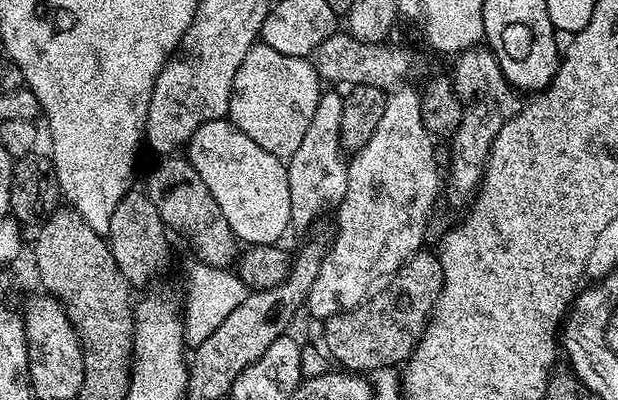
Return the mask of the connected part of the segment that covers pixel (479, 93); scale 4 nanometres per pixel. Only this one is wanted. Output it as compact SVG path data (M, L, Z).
M474 47L462 52L451 80L462 105L460 127L451 136L451 191L465 198L472 196L483 177L484 165L491 152L491 143L497 133L523 109L520 94L514 90L501 73L499 62L493 51L485 47Z

